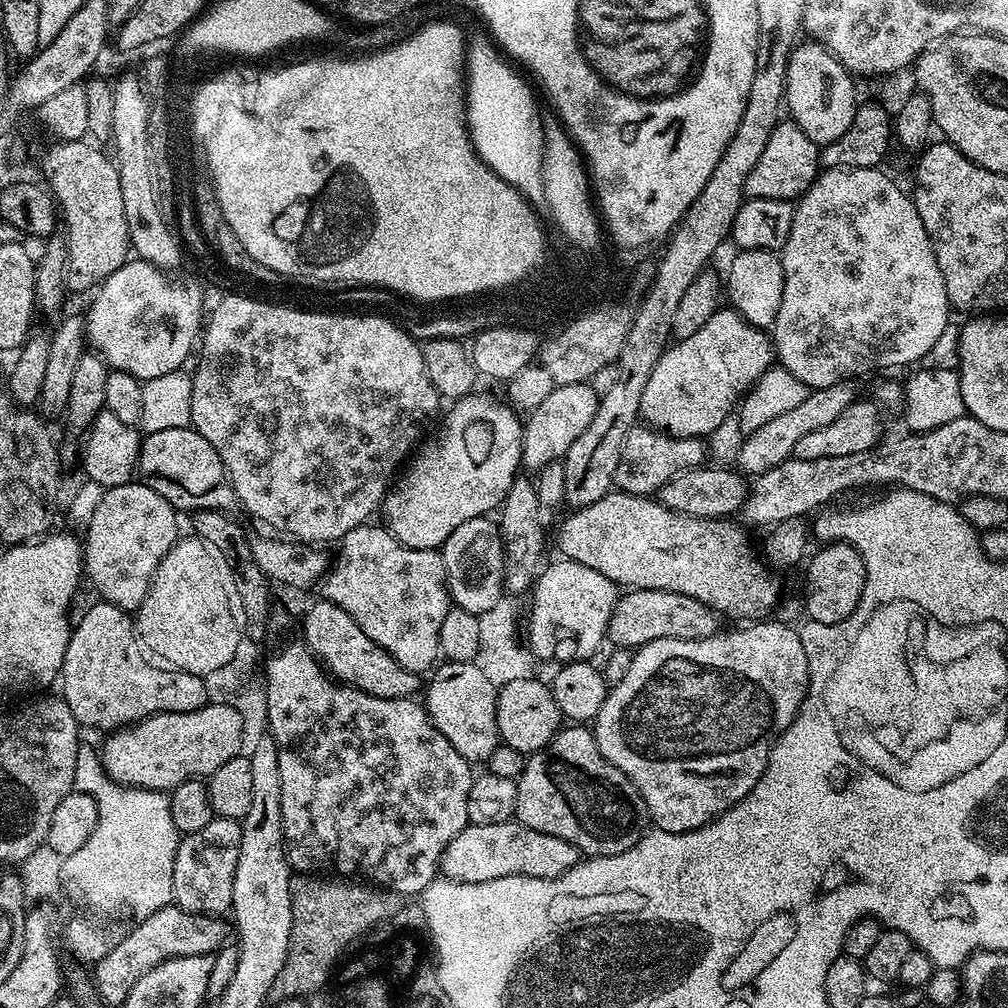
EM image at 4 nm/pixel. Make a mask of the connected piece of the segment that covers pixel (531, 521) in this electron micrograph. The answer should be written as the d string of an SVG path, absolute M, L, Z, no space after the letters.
M518 478L512 483L499 509L498 523L500 537L504 540L505 589L509 593L524 591L527 593L535 585L537 575L545 563L544 524L540 521L540 496L530 481Z

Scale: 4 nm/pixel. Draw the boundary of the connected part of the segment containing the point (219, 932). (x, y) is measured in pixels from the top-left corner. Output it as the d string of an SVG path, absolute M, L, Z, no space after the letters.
M174 902L154 910L154 914L136 922L117 944L115 941L101 960L95 961L95 995L105 1005L123 1005L138 978L142 978L142 974L150 974L154 966L178 956L205 956L219 952L230 940L230 924L227 919L225 920L187 912Z

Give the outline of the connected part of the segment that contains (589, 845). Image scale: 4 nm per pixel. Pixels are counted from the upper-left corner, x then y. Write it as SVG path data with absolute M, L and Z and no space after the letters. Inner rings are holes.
M588 726L561 727L555 738L542 751L533 752L525 759L524 768L519 776L516 777L515 782L518 790L515 819L519 823L525 824L530 830L542 830L542 834L554 834L554 838L562 838L562 842L570 842L570 846L574 846L588 858L593 856L613 856L614 854L622 854L626 850L630 850L630 846L634 846L634 842L640 840L650 824L646 802L642 802L642 794L638 794L634 782L630 782L630 778L626 778L626 774L622 774L622 770L618 770L618 766L614 766L606 758L602 758L602 750L598 750L596 735L592 733L591 727Z

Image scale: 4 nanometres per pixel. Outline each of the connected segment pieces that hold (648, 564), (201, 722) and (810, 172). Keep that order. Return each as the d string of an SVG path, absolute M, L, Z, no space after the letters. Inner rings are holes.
M619 490L607 492L598 498L598 502L567 514L569 516L560 524L559 555L582 566L590 566L590 570L598 570L598 574L606 574L606 578L613 580L621 589L670 590L674 594L697 599L724 618L764 618L771 613L768 611L772 607L776 608L781 603L779 578L771 576L760 565L755 550L748 545L748 536L743 532L745 529L739 523L736 525L735 519L694 518L690 514L670 510L659 499Z
M209 702L189 712L159 712L105 735L100 760L113 780L168 794L182 782L212 776L218 766L241 755L242 734L243 716L238 710L229 704Z
M791 118L781 119L770 134L770 142L766 142L766 150L762 150L762 158L758 158L758 166L754 166L746 178L745 197L799 201L822 171L820 149L821 145L806 138L806 134L802 134L800 127Z

